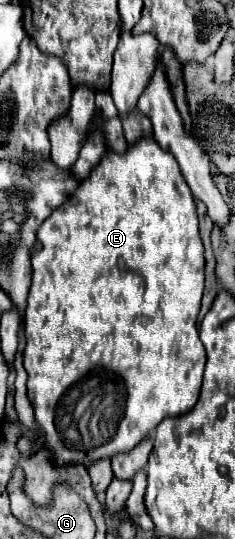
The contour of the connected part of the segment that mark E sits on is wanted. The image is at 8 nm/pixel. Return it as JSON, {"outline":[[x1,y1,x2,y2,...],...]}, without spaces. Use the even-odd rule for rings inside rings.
{"outline":[[141,138,135,146,129,146,123,156,109,152,85,178,79,190,41,224,37,232,43,248,31,256,33,266,33,284,29,290,29,300,25,308,25,352,23,366,29,374,27,380,27,396,35,410,35,420,45,432,43,448,51,454,53,464,67,466,73,462,97,462,101,458,113,458,115,454,125,454,133,450,141,440,149,438,157,424,169,416,181,416,189,412,199,400,203,366,205,366,205,348,199,340,199,332,195,328,201,296,203,296,203,244,199,238,197,212,195,202,185,184,179,164,173,154,161,150,161,146,153,138]]}

